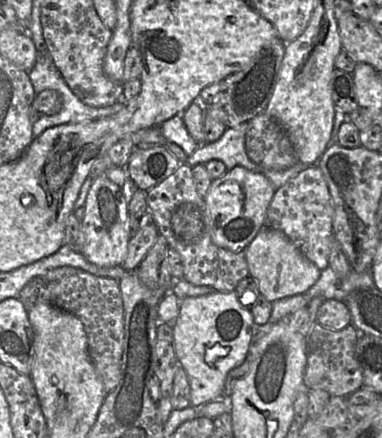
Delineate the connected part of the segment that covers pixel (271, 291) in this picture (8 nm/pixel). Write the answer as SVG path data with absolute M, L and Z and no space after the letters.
M264 225L245 248L249 276L257 283L260 294L271 303L309 290L319 279L321 270L309 261L286 234Z

